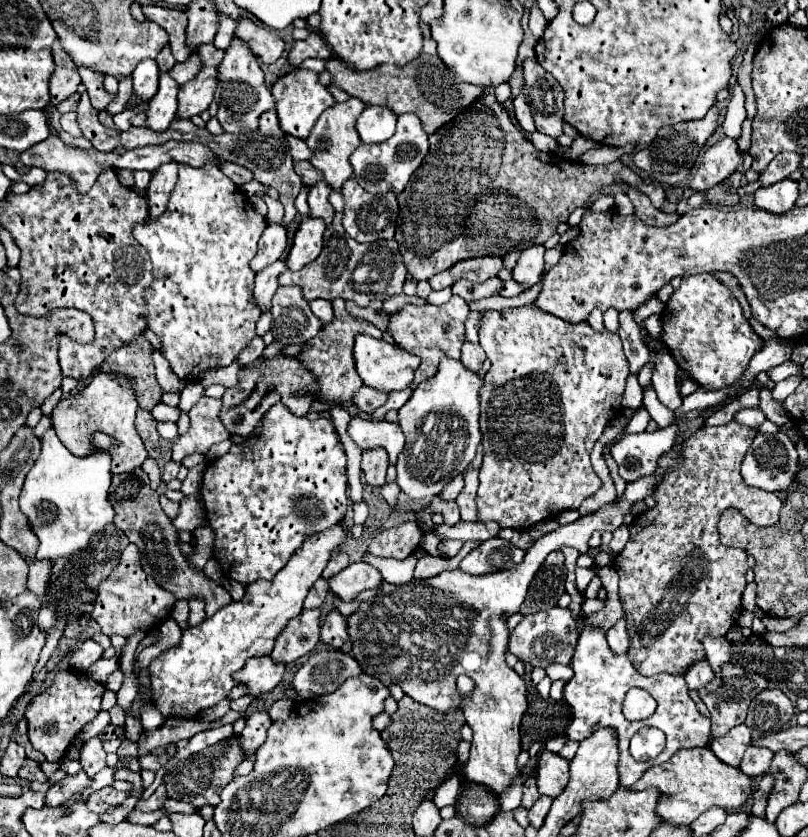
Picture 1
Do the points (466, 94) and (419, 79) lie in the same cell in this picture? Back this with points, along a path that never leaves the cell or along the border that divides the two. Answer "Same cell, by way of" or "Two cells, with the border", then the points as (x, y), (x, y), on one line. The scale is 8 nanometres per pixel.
Same cell, by way of (463, 89)

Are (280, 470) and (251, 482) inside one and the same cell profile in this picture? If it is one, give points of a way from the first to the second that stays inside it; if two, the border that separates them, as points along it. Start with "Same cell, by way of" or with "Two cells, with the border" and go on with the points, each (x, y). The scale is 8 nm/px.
Same cell, by way of (268, 482)

